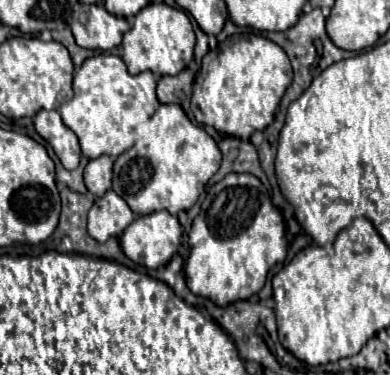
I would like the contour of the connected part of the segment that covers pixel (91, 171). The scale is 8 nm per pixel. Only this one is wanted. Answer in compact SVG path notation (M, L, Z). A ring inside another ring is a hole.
M101 155L97 159L91 159L85 167L85 185L95 195L101 197L105 191L111 189L111 173L113 173L113 159L107 155Z

